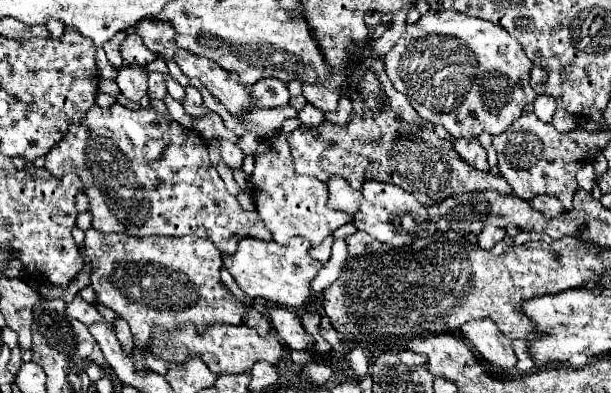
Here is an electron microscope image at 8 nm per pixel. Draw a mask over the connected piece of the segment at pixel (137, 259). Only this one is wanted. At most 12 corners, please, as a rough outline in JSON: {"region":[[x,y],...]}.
{"region":[[85,231],[97,301],[145,363],[153,329],[269,319],[221,287],[201,237]]}

